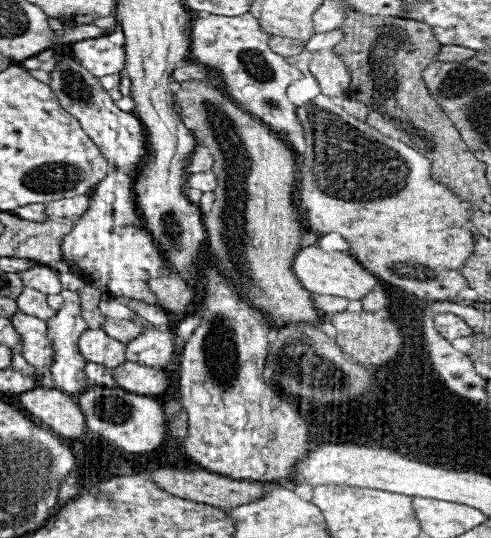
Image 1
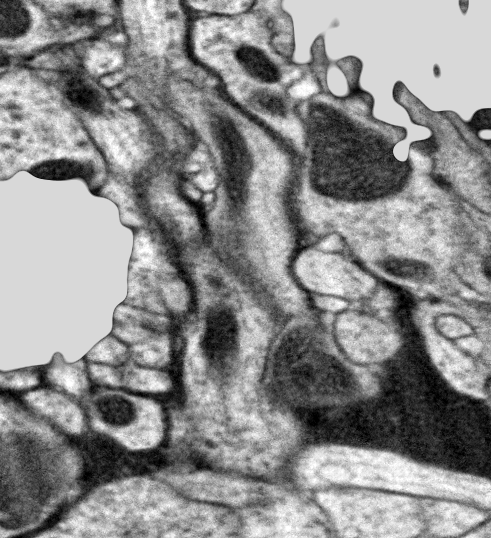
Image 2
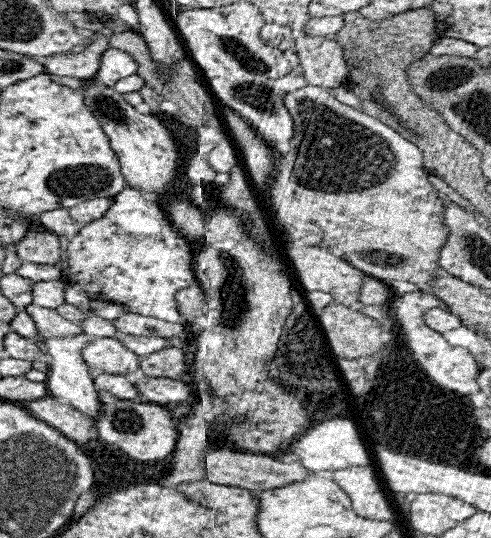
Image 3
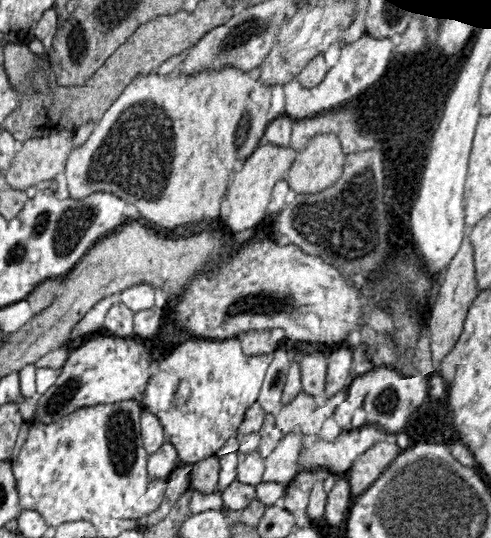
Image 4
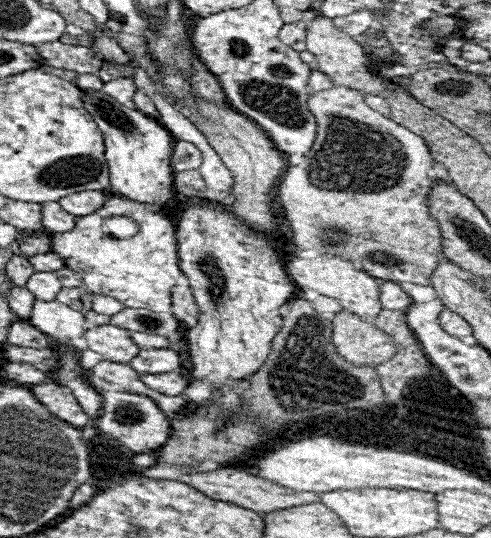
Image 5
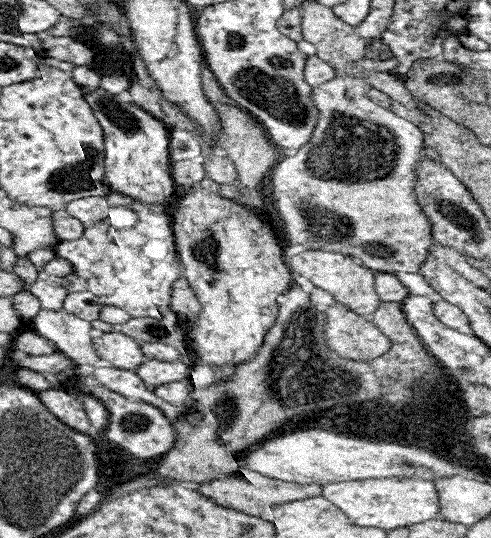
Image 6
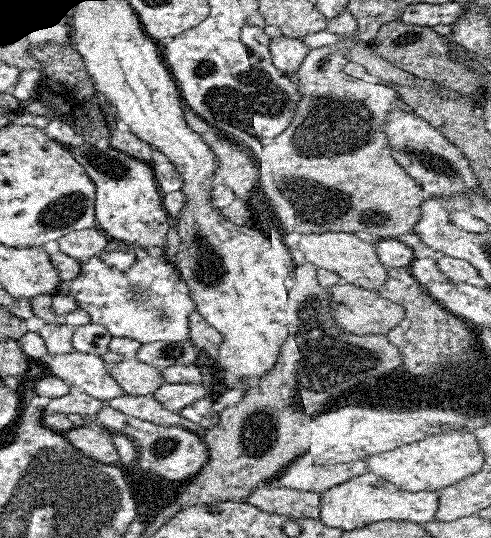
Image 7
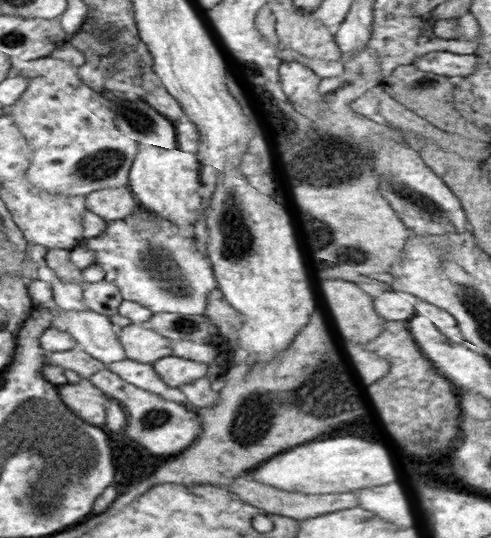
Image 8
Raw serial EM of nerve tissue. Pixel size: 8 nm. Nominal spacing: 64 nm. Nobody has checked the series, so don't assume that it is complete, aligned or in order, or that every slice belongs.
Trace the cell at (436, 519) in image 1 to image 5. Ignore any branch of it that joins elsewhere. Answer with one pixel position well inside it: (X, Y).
(463, 512)

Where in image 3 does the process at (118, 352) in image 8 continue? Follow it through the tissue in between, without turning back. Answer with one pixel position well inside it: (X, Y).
(49, 324)

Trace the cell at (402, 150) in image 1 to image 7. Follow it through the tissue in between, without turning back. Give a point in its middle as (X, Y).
(332, 171)

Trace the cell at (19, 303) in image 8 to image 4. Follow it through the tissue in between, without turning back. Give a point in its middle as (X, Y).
(277, 524)

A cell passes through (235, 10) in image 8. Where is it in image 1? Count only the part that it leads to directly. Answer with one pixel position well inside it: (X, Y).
(257, 79)

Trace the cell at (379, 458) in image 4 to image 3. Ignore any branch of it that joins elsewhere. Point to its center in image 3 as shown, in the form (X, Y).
(59, 415)

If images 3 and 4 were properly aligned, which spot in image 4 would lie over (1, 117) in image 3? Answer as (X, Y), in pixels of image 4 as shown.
(50, 513)

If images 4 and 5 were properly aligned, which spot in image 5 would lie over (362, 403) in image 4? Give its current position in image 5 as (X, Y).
(119, 389)

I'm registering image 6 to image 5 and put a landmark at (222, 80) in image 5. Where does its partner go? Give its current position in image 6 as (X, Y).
(218, 72)

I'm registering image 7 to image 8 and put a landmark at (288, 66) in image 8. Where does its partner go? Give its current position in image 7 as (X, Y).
(279, 40)

